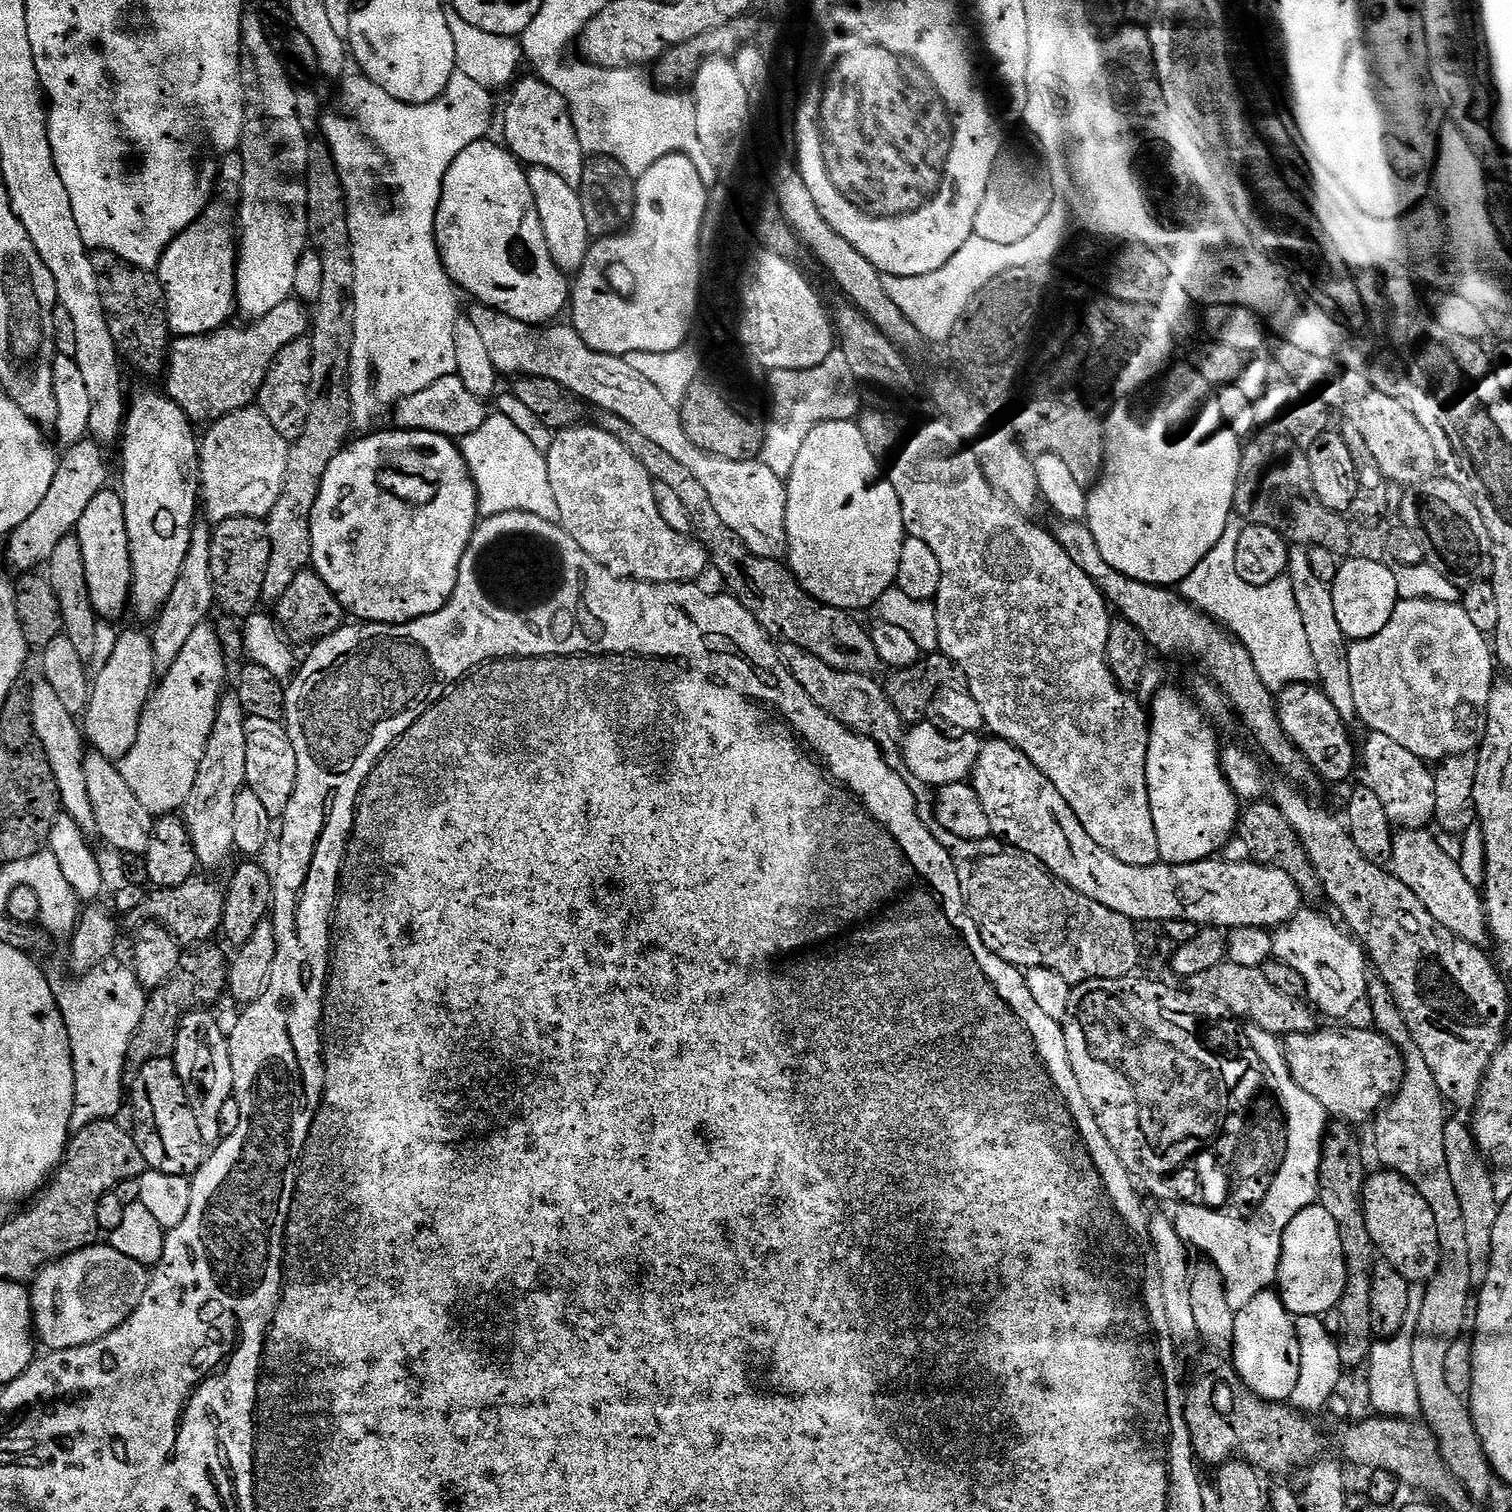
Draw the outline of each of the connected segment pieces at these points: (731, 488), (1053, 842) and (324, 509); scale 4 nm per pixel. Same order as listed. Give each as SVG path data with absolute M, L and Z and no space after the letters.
M479 302L471 306L473 308L466 312L466 317L479 331L498 373L506 374L508 378L550 378L581 401L589 405L592 403L593 409L626 418L634 430L639 430L646 438L650 438L650 442L662 446L666 454L678 458L678 462L682 462L682 466L686 466L686 470L690 470L690 474L702 482L706 494L710 494L710 506L714 506L723 522L737 534L751 553L774 560L785 557L788 544L785 532L788 489L782 477L774 474L770 466L756 458L727 460L703 452L688 440L677 405L666 402L666 397L648 379L642 378L642 374L630 370L621 357L602 354L586 346L575 328L563 328L560 322L551 326L527 324Z
M992 738L981 747L976 765L972 768L970 783L976 792L977 798L982 802L982 810L986 810L986 818L990 818L992 836L1013 844L1018 850L1038 858L1062 882L1069 884L1078 894L1086 898L1094 898L1094 902L1102 902L1106 910L1114 910L1128 920L1185 920L1199 926L1211 926L1221 930L1231 930L1242 926L1254 926L1275 930L1282 924L1288 924L1302 908L1302 897L1298 886L1286 870L1271 868L1265 864L1249 862L1247 864L1228 864L1222 858L1199 860L1193 864L1166 864L1158 863L1150 866L1130 866L1114 854L1102 850L1090 834L1078 822L1074 810L1054 790L1054 782L1046 778L1026 758L1022 750L1018 750L1009 740Z
M391 431L376 432L373 436L362 437L361 440L353 439L341 449L330 462L321 480L310 522L311 567L320 575L322 582L326 582L329 590L336 595L345 613L352 615L353 612L356 615L353 617L357 621L370 624L405 624L442 610L442 606L446 606L446 602L454 594L454 586L458 582L458 566L462 562L462 554L465 553L465 548L480 516L480 495L476 493L476 483L472 481L468 464L464 461L461 449L453 437L443 436L437 432Z

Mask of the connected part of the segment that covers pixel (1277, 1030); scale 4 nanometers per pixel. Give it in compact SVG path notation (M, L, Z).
M1225 962L1205 970L1202 974L1187 977L1186 988L1199 996L1214 998L1225 1013L1233 1012L1238 1019L1244 1020L1243 1022L1258 1026L1277 1038L1290 1034L1310 1034L1317 1031L1322 1024L1317 1009L1311 1003L1299 1004L1295 995L1284 994L1277 987L1273 987L1263 974L1262 968Z

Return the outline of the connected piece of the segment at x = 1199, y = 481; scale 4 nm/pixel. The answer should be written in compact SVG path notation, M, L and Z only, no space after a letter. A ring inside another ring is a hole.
M1190 366L1175 368L1173 367L1151 390L1141 391L1137 396L1127 396L1124 400L1118 400L1112 405L1107 416L1104 417L1104 468L1100 471L1099 480L1087 493L1086 523L1094 534L1094 542L1098 542L1098 550L1102 550L1102 558L1106 558L1106 562L1110 562L1114 570L1138 582L1161 586L1179 586L1192 573L1194 566L1198 566L1198 562L1202 562L1202 558L1206 558L1206 554L1214 550L1214 542L1222 538L1222 530L1226 530L1228 519L1234 515L1232 503L1242 455L1241 437L1233 434L1224 425L1222 410L1218 410L1216 392L1212 385L1208 384L1206 378L1202 378L1202 374L1198 374Z

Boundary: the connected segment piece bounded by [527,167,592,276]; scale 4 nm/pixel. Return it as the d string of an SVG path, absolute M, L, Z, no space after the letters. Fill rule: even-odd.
M531 167L527 173L527 181L530 182L539 221L542 222L543 234L546 237L547 250L560 272L567 276L575 274L584 265L592 240L583 215L580 195L577 189L570 187L564 178L554 174L552 170L546 170L544 167Z

